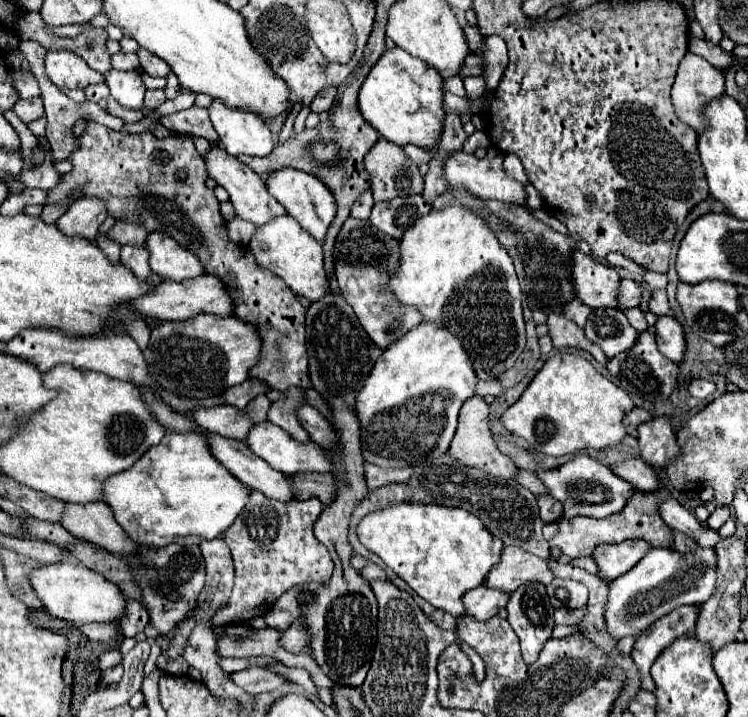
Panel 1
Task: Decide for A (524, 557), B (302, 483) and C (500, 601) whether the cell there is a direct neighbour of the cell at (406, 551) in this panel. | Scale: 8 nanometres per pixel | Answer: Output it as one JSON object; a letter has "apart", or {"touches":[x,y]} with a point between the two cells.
{"A":{"touches":[495,565]},"B":"apart","C":{"touches":[465,593]}}

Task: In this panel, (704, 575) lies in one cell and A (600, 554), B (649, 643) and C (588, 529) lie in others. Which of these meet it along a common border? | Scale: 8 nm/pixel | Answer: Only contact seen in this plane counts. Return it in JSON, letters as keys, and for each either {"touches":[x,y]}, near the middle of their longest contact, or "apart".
{"A":{"touches":[631,567]},"B":{"touches":[667,613]},"C":{"touches":[663,546]}}

